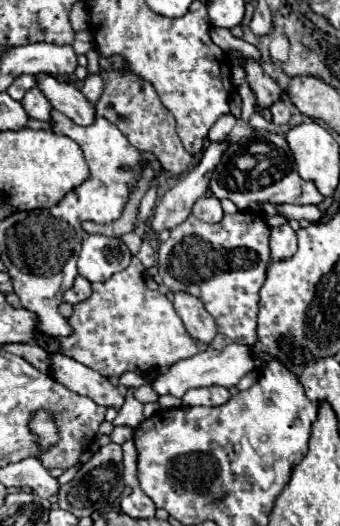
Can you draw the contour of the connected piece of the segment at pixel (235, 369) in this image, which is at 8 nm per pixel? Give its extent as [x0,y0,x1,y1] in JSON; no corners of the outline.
[150,343,262,397]

